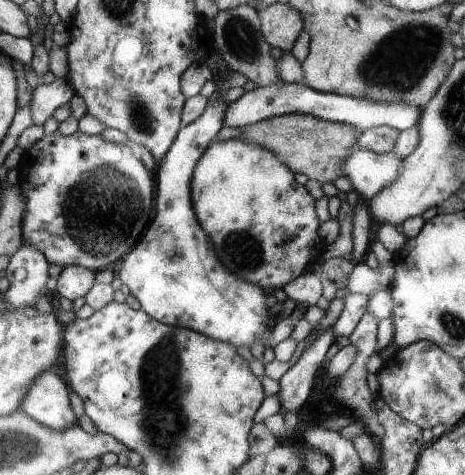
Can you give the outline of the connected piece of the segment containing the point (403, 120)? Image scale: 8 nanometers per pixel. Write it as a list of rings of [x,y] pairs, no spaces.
[[[272,84],[271,86],[258,86],[253,91],[247,91],[234,103],[227,107],[224,126],[244,128],[248,124],[288,114],[308,114],[324,121],[348,124],[359,132],[369,130],[376,126],[388,126],[399,132],[413,128],[420,122],[421,109],[406,104],[385,104],[360,98],[341,96],[317,92],[304,84]]]

